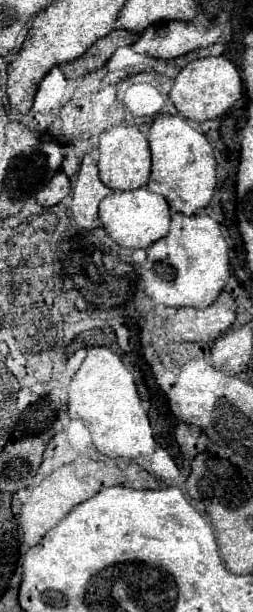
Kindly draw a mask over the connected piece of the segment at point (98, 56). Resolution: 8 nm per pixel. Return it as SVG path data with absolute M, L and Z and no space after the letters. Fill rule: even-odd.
M114 29L110 31L106 37L94 41L88 51L84 51L80 57L72 59L72 61L62 61L60 69L64 69L66 77L78 77L78 75L86 75L98 67L108 65L108 61L112 59L112 55L116 53L118 47L122 45L130 45L138 41L138 33L128 31L128 29Z

